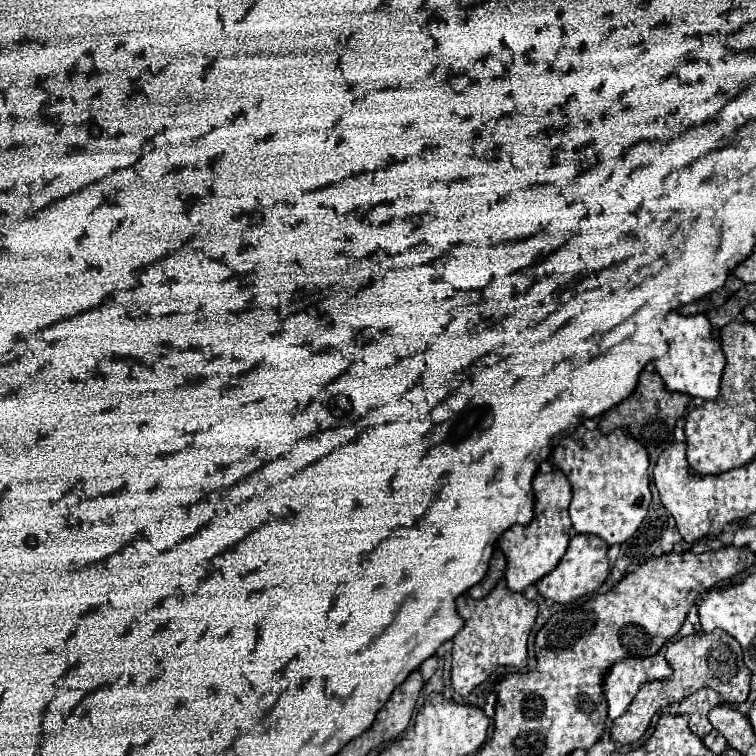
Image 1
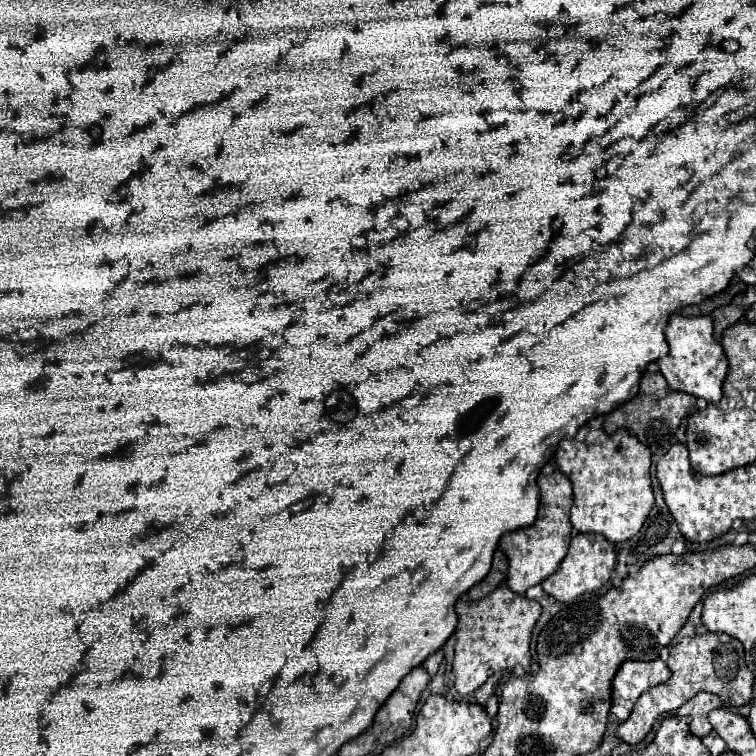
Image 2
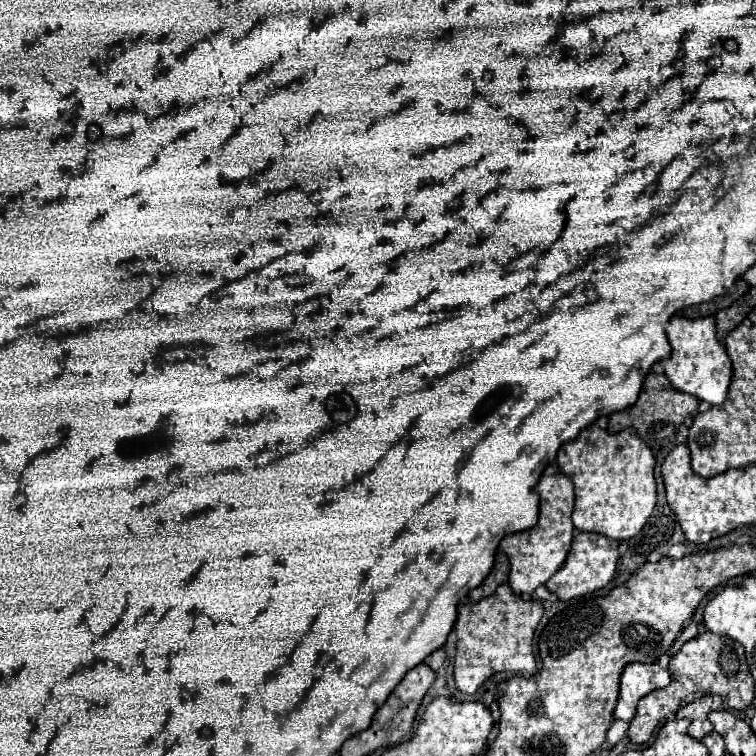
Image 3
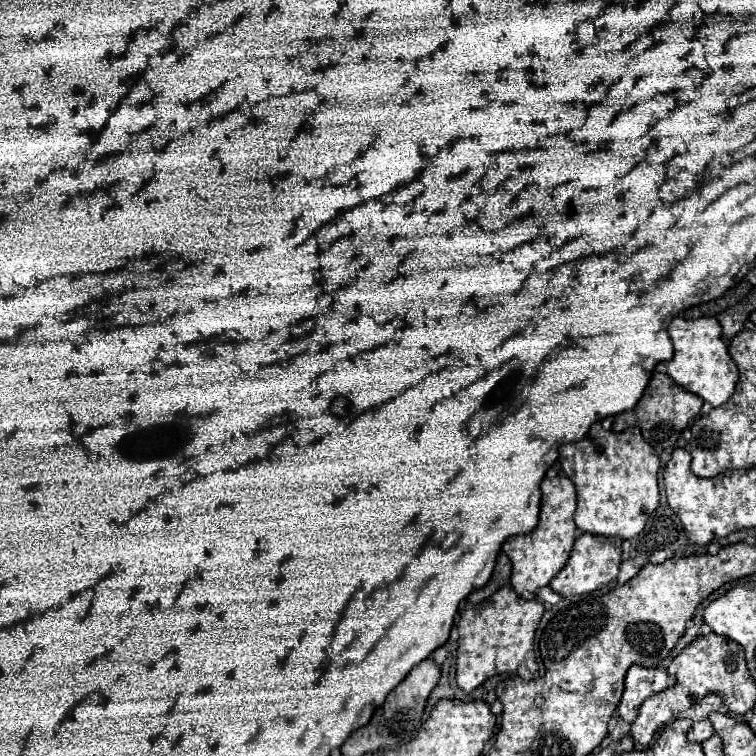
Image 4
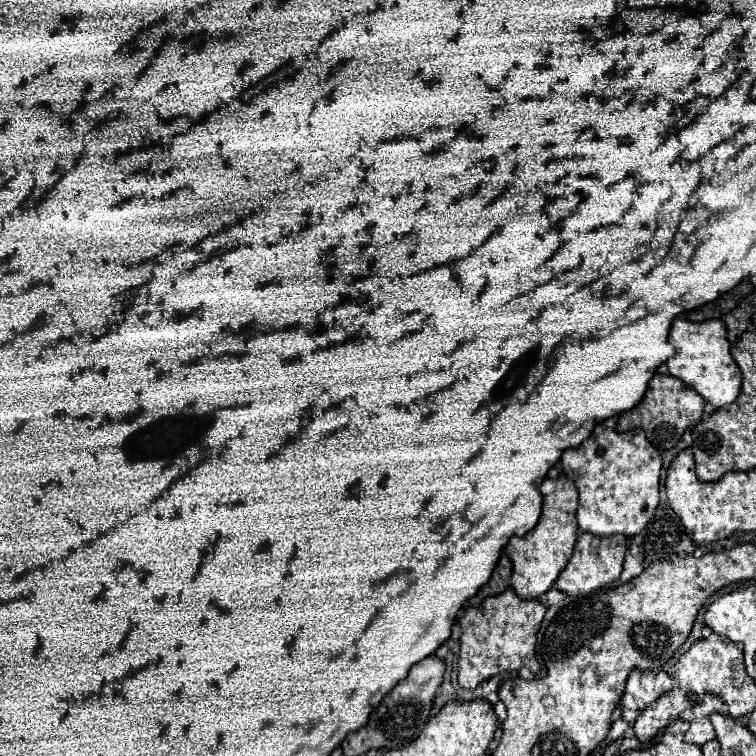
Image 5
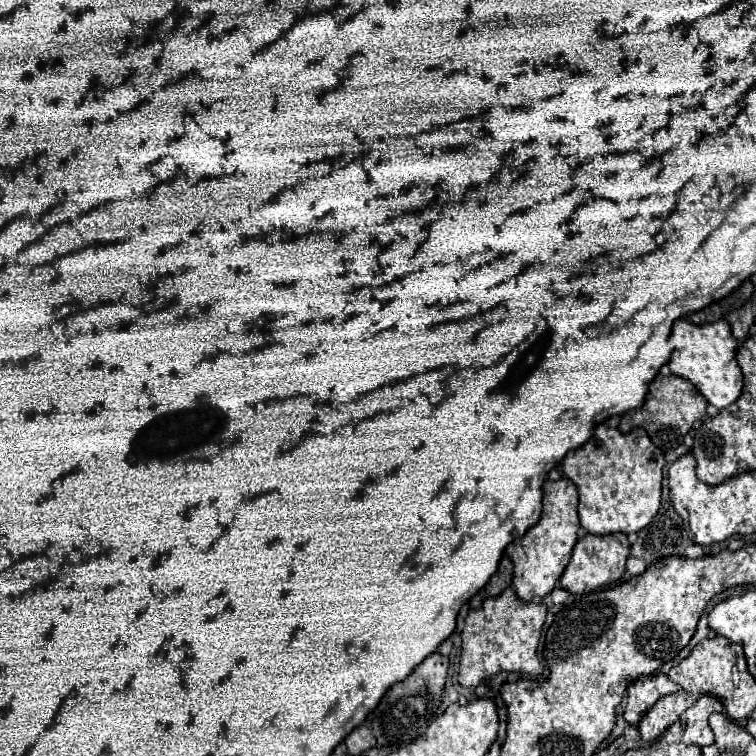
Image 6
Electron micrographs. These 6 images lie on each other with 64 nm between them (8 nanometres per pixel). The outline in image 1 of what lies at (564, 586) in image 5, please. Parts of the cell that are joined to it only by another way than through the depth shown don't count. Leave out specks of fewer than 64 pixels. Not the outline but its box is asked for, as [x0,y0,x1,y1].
[536,534,610,604]

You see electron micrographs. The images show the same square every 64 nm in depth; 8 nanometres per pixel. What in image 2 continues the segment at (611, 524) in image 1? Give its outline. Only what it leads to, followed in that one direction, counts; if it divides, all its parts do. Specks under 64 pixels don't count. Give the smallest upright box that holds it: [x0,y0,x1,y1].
[556,426,654,544]

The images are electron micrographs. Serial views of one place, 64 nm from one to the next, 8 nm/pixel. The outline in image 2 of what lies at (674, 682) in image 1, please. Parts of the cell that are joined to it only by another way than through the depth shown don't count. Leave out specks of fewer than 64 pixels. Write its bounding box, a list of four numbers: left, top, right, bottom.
[616,632,754,744]

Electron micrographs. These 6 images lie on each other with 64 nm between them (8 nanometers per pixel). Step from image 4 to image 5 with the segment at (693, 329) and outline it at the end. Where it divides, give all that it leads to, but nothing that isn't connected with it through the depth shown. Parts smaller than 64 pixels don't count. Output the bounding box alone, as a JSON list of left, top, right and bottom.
[666,318,742,408]

